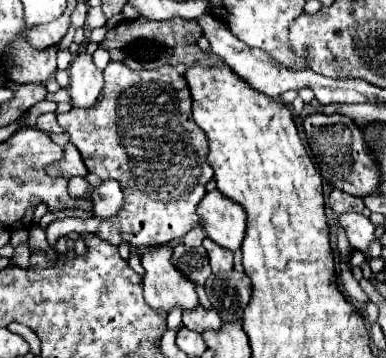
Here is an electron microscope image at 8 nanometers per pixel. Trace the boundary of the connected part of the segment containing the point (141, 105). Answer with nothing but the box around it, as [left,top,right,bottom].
[45,62,214,252]

